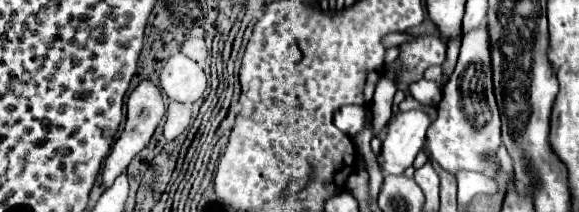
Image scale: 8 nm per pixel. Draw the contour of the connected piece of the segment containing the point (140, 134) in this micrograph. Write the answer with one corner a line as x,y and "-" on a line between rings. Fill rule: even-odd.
141,80
137,84
137,88
129,94
129,100
127,100
127,122
125,122
125,128
121,132
121,136
117,138
117,142
113,144
111,148
111,154
107,156
105,160
105,168
103,168
103,184
109,188
113,184
113,180
127,170
129,162
133,160
135,154
141,152
141,148
151,140
157,124
161,122
165,114
165,102
163,102
163,96
161,96
161,90
151,82
151,80

